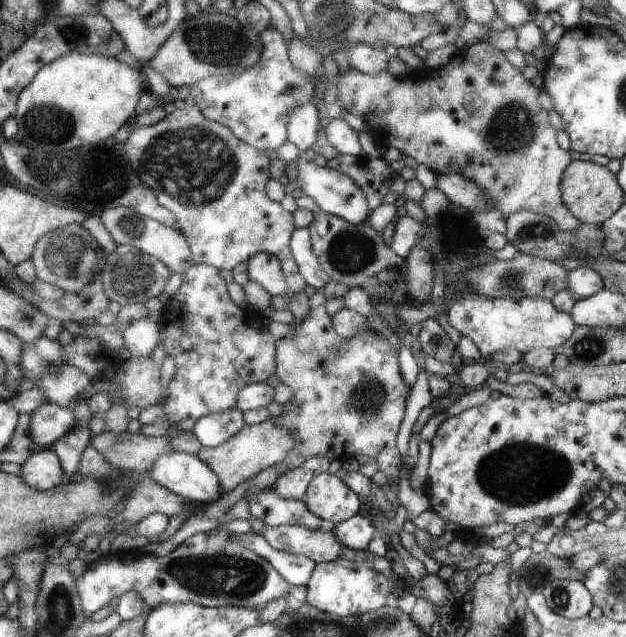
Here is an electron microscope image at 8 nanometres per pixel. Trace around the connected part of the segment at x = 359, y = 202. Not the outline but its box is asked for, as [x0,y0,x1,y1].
[298,153,370,224]

